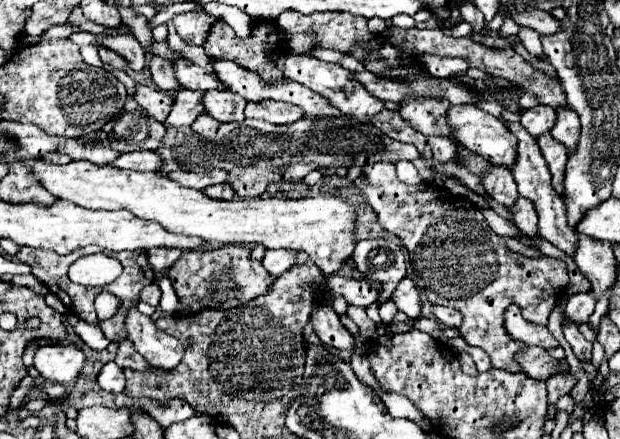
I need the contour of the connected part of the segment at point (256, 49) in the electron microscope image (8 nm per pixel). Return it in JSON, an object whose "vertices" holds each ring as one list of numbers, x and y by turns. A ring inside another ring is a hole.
{"vertices":[[217,21,203,45,205,53,209,57,215,59,229,59,249,71,255,71,259,75,265,75,265,79,281,79,281,71,277,71,277,67,273,67,273,63,269,63,269,53,285,53,283,49,285,43,285,33,281,29,277,29,275,23,259,23,255,29,251,29,251,37,249,39,239,39,235,35,235,31,225,23,225,21]]}

